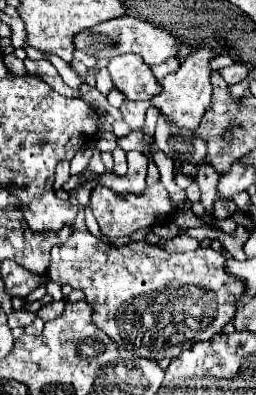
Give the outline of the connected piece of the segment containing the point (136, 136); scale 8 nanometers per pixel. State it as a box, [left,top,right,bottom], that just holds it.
[119,128,153,162]

